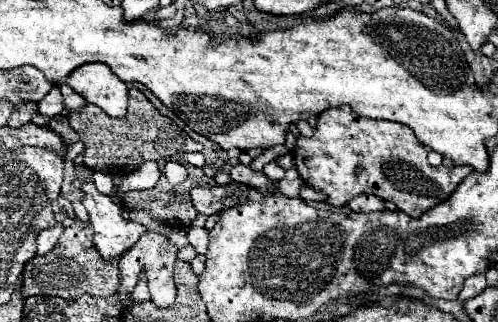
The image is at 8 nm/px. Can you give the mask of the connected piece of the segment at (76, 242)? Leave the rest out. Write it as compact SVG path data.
M80 220L64 228L54 250L44 256L34 256L30 262L26 262L20 288L24 298L46 294L60 296L66 300L78 298L82 294L108 298L114 294L114 290L118 290L118 260L102 262L102 258L98 258L98 252L94 250L92 242L92 228Z

